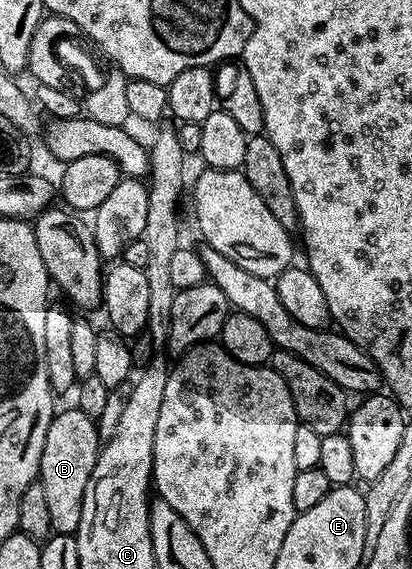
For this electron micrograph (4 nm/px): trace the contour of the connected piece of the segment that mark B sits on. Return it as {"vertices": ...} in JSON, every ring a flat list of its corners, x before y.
{"vertices":[[69,406,65,412,57,411,53,415,50,430,46,430,46,446,42,446,38,477,42,490,46,490,53,529,64,534,74,534,78,530,86,486,90,482,90,474,94,470,96,455,101,447,96,421,90,419,81,408]]}

